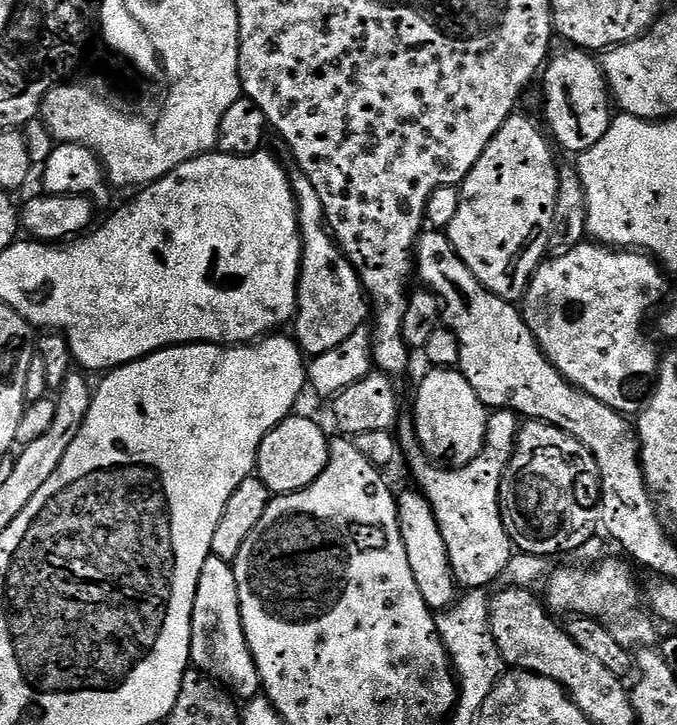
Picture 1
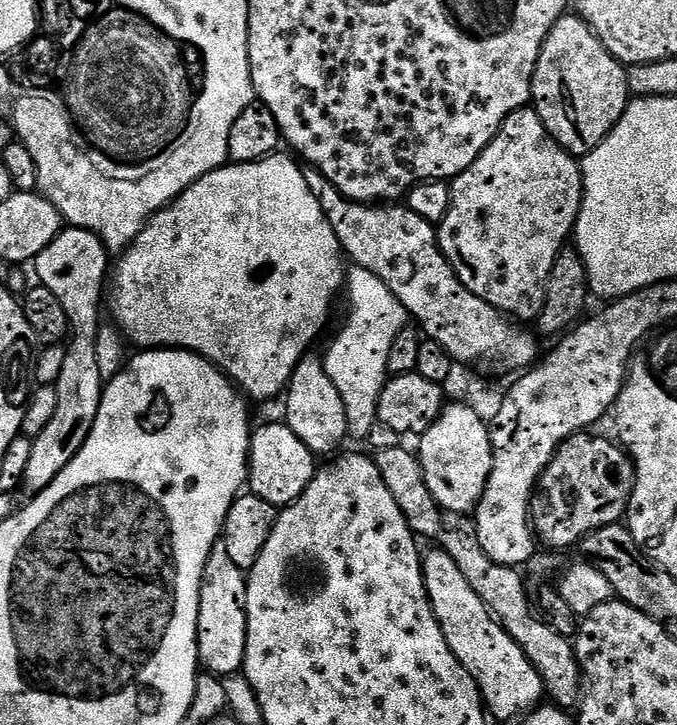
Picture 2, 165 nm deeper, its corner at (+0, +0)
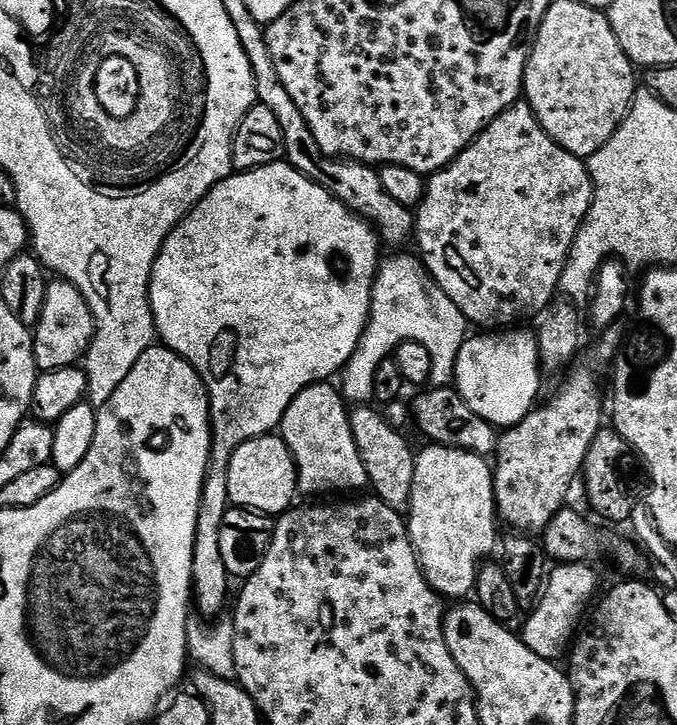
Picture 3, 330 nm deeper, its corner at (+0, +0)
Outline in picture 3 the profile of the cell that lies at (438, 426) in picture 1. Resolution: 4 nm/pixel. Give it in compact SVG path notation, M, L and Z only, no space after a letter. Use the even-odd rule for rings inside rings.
M429 443L427 447L416 452L412 505L408 507L406 513L408 536L412 539L416 556L420 559L424 577L428 580L428 585L436 591L437 596L468 598L473 595L482 565L491 557L488 555L498 548L498 536L496 540L498 513L496 491L492 481L494 468L485 457L461 448L447 448L434 443Z

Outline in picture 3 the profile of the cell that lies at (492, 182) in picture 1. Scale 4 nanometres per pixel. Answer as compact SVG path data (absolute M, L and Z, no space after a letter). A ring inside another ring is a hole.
M517 102L497 120L490 122L487 130L469 148L464 149L462 155L448 163L441 172L431 173L427 177L424 197L414 212L414 240L420 243L419 255L422 257L427 275L431 279L433 276L436 279L435 287L447 294L473 325L481 324L481 329L504 330L509 326L519 325L519 320L528 320L536 315L539 317L557 299L564 263L567 262L575 236L591 208L592 193L592 180L587 163L581 157L570 154L562 146L558 146L558 142L554 142L550 134L546 134L546 130L538 122L534 110L527 102Z

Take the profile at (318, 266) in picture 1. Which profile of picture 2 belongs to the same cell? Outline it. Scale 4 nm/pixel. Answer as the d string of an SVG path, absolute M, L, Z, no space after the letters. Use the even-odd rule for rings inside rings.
M305 354L298 362L294 374L288 380L284 400L284 416L288 428L302 438L302 442L314 454L320 452L335 453L343 440L348 436L346 426L346 408L342 406L342 397L334 390L334 382L330 382L330 374L326 374L323 359L319 355Z

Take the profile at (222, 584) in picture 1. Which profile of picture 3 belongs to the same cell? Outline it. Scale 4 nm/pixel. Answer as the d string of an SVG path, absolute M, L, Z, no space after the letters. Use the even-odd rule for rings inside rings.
M281 162L279 164L271 164L270 166L262 166L261 168L255 168L249 172L236 172L235 174L228 176L225 180L220 180L215 184L210 191L206 193L203 198L187 214L182 217L179 222L176 223L176 229L165 238L163 246L160 247L160 253L158 258L154 262L154 270L152 271L152 277L148 283L148 289L150 290L150 306L152 307L152 313L154 314L154 322L156 323L156 330L159 339L162 341L163 347L169 348L172 352L177 352L178 355L191 364L193 370L200 375L204 380L204 389L208 391L208 407L210 409L210 415L212 418L212 459L208 462L208 473L204 479L204 485L202 486L202 498L200 499L200 505L198 506L198 526L196 527L196 541L194 542L194 566L192 567L192 591L194 593L194 604L200 607L201 617L204 618L216 618L208 616L216 616L224 608L224 603L228 600L228 583L230 583L230 577L226 570L226 562L222 562L222 549L221 549L221 535L222 535L222 518L226 518L228 509L232 504L230 498L230 482L228 481L228 463L230 458L234 454L234 450L238 450L238 446L242 442L247 440L253 440L259 436L267 436L275 433L280 427L282 418L286 414L286 410L290 406L290 402L294 402L294 398L298 398L298 394L302 394L304 388L309 388L312 384L323 384L331 381L337 374L343 373L344 368L348 364L348 360L354 354L354 350L358 346L358 342L362 338L364 333L364 327L368 321L368 315L370 314L370 298L372 297L372 287L374 286L374 278L376 277L376 270L380 267L382 259L382 241L375 228L368 223L367 220L357 216L355 212L351 212L347 206L342 202L338 202L338 198L334 198L332 192L328 192L322 186L318 186L314 182L310 182L310 178L306 178L298 170L294 170L292 165L287 162Z

